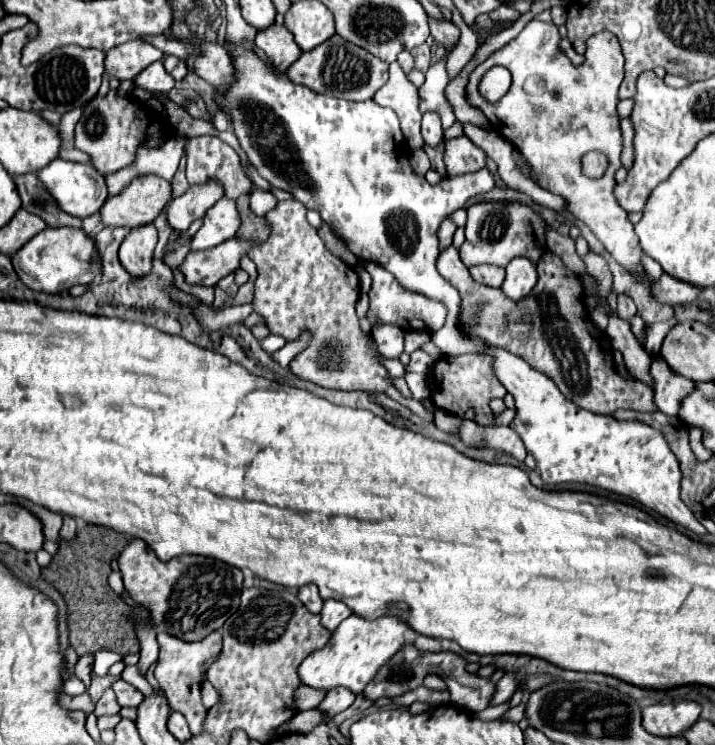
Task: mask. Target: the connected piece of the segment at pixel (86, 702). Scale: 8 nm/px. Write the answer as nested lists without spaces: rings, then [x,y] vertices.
[[[65,692],[59,694],[59,704],[67,710],[83,710],[87,714],[93,712],[93,702],[89,696],[67,696]]]

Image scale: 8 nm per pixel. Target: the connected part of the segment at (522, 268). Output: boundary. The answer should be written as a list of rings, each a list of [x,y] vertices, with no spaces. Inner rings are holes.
[[[513,258],[509,264],[507,264],[507,276],[505,276],[505,282],[501,286],[503,294],[515,302],[523,300],[525,296],[529,296],[529,292],[533,290],[535,282],[537,282],[537,272],[535,272],[535,266],[525,260],[525,258]]]

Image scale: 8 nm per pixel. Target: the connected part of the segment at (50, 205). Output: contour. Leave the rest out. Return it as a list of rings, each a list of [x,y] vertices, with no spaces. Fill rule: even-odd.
[[[25,174],[25,176],[15,176],[13,178],[21,196],[21,208],[39,216],[41,220],[45,220],[47,226],[69,226],[69,228],[83,228],[83,222],[79,218],[73,218],[65,212],[61,212],[61,208],[55,206],[55,200],[49,196],[49,192],[45,192],[45,188],[41,188],[41,182],[37,180],[35,174]]]

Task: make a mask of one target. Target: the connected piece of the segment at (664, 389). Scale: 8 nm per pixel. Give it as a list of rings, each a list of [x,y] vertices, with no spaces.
[[[653,358],[651,364],[651,374],[655,380],[655,404],[659,406],[659,410],[667,416],[677,416],[681,402],[685,396],[689,396],[689,392],[695,390],[695,382],[679,376],[679,374],[671,374],[667,370],[667,364],[661,358]]]

